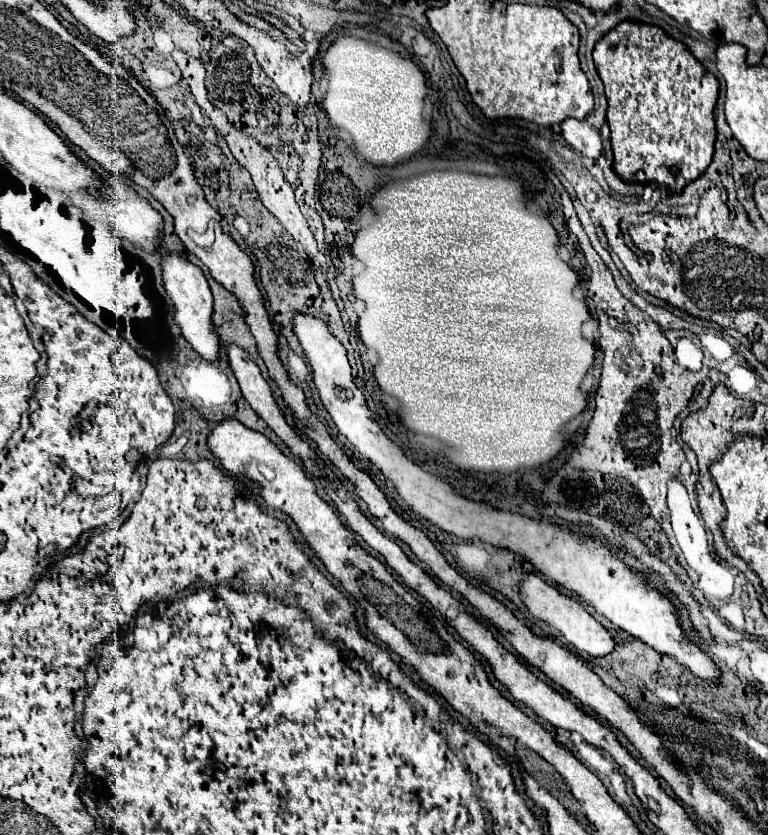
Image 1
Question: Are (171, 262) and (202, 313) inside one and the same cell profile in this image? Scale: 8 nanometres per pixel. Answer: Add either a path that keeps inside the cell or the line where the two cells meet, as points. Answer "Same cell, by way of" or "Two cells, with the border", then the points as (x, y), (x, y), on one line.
Same cell, by way of (190, 285)

